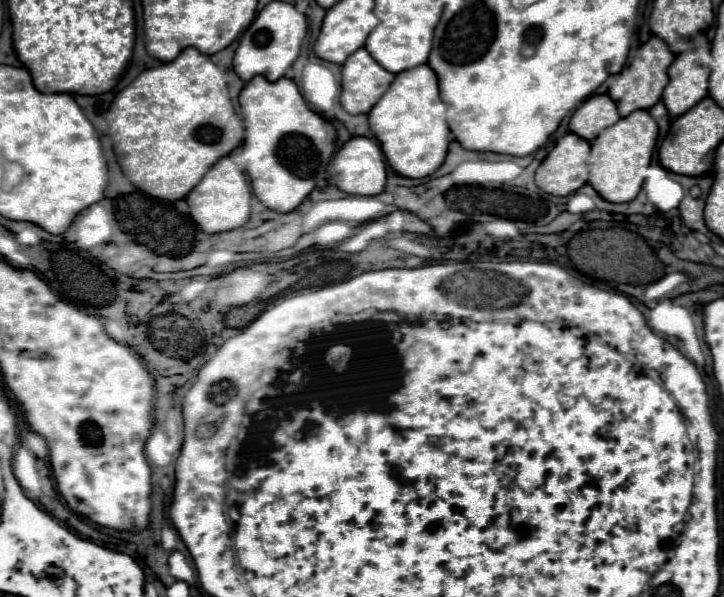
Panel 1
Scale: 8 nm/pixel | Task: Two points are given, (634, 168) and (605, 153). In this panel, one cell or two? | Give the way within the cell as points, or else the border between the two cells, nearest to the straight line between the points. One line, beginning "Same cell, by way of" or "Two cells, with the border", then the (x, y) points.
Same cell, by way of (632, 169)

